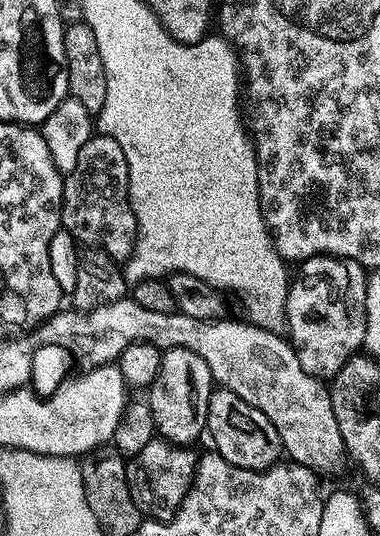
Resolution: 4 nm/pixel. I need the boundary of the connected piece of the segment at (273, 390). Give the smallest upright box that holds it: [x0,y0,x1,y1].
[35,297,345,473]

